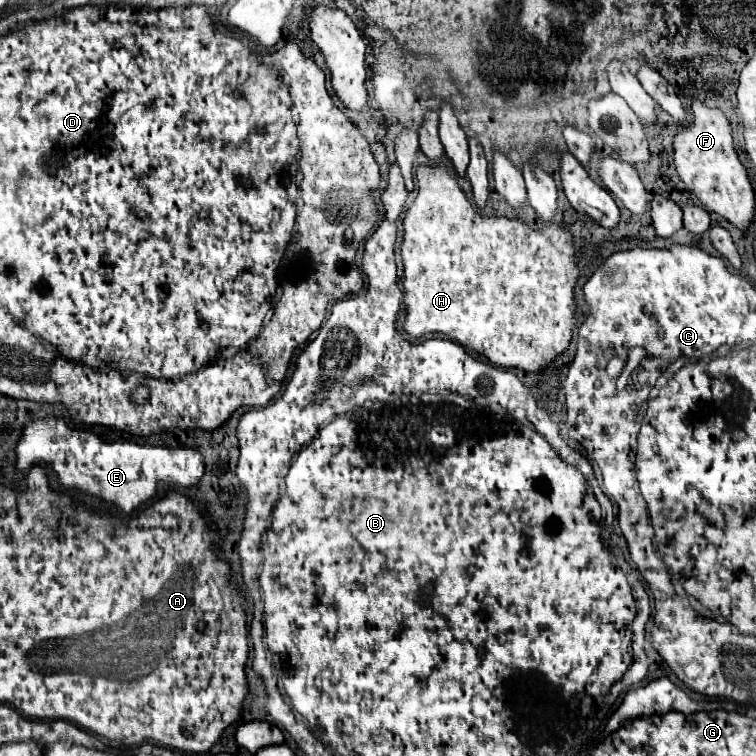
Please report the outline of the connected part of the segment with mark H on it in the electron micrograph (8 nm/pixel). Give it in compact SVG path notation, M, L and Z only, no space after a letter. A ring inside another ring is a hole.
M418 166L416 178L420 182L418 196L412 202L412 206L406 210L406 216L402 220L404 242L400 248L400 256L404 262L404 282L402 282L404 284L404 304L406 304L404 330L414 338L420 338L424 334L444 334L446 338L486 356L490 364L502 366L502 368L518 368L524 372L540 372L546 366L550 366L570 346L572 330L578 322L578 306L576 306L576 296L574 296L574 284L580 276L580 270L576 264L574 238L568 232L568 228L558 226L558 224L550 224L550 226L542 226L542 228L534 230L532 226L528 226L524 216L510 216L508 218L508 216L494 216L494 214L480 212L474 204L470 204L470 200L466 198L466 194L458 186L456 174L450 174L446 166Z

